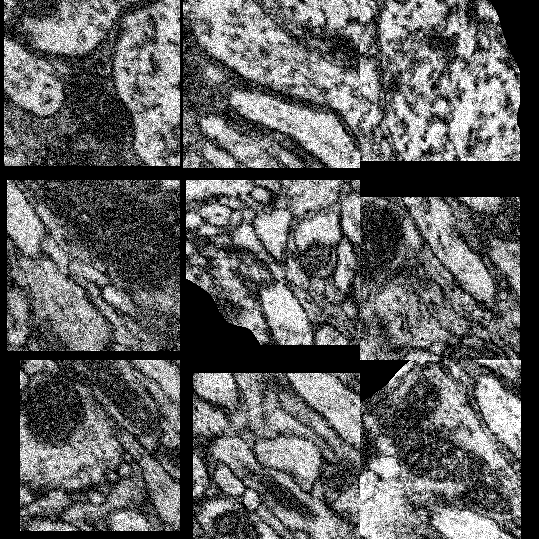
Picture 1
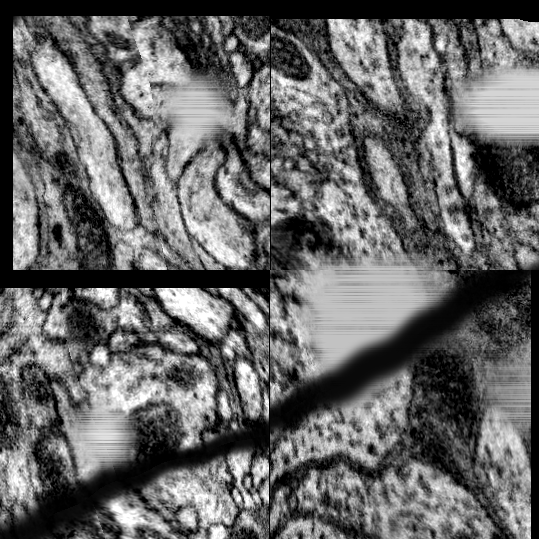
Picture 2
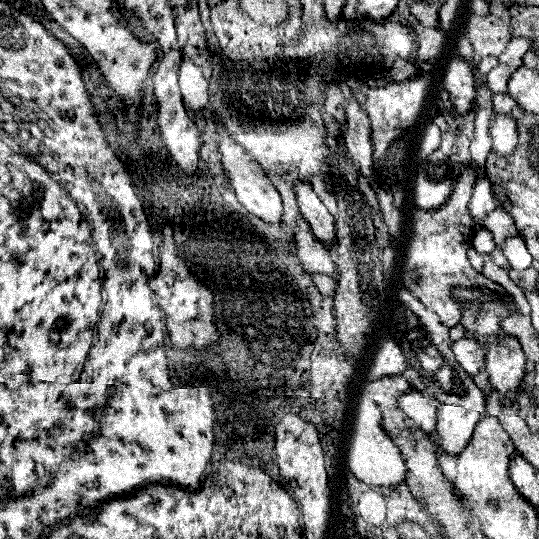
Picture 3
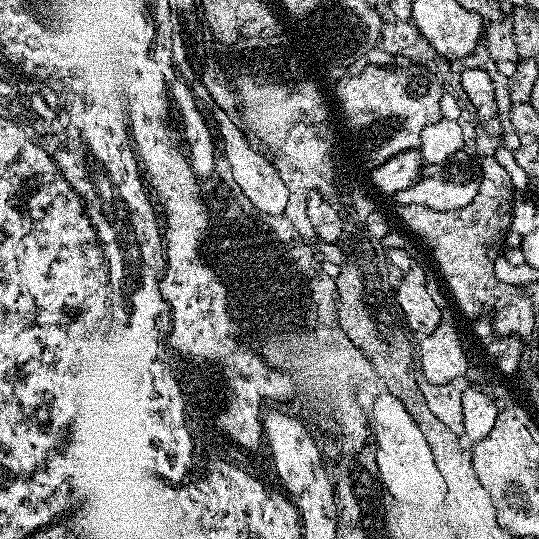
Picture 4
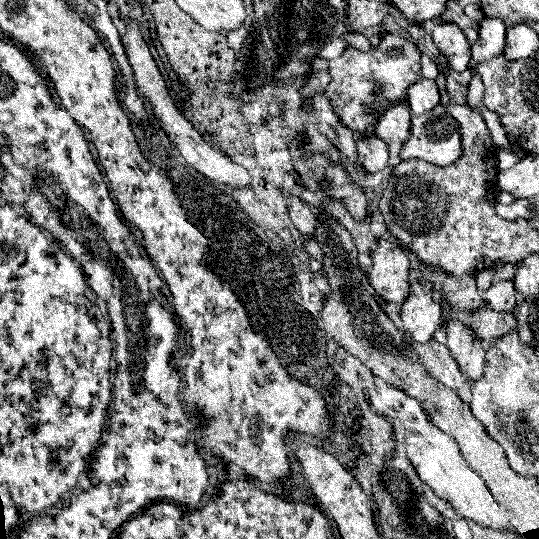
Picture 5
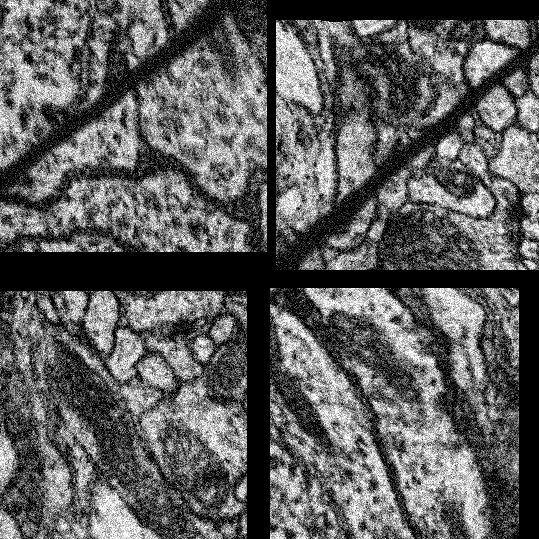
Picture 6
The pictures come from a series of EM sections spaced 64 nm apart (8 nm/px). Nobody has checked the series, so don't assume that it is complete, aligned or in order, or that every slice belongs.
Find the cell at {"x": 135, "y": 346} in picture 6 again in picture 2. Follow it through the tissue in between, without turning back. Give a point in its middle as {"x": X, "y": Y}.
{"x": 152, "y": 57}

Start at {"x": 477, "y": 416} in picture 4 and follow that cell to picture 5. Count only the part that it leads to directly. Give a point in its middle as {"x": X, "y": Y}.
{"x": 467, "y": 349}

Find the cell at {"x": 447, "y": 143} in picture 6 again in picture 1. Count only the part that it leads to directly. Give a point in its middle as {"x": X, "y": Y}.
{"x": 346, "y": 267}

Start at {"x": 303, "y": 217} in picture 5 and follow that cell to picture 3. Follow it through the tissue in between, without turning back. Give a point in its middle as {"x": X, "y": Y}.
{"x": 321, "y": 222}

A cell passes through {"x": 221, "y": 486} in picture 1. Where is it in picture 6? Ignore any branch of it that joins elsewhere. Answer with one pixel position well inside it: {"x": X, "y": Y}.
{"x": 204, "y": 348}

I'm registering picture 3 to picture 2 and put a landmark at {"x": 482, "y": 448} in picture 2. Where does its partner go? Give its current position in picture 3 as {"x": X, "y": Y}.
{"x": 276, "y": 438}

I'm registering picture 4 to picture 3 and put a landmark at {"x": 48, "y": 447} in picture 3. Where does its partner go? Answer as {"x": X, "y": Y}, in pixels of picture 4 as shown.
{"x": 45, "y": 435}

